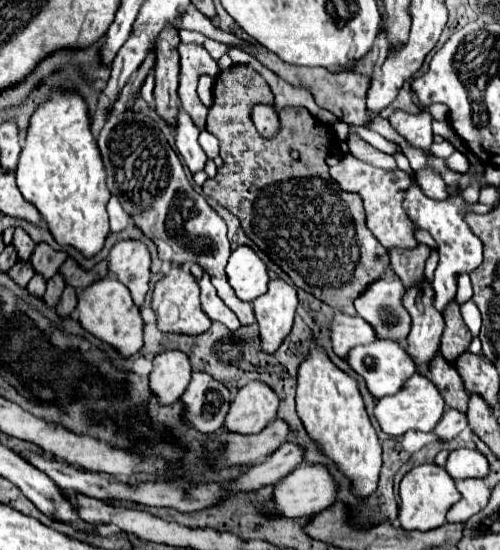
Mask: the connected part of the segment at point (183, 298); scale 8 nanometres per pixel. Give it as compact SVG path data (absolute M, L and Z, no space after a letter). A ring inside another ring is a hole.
M172 266L170 274L156 284L152 292L152 310L158 318L158 328L162 332L198 336L198 334L204 334L212 324L200 308L200 288L196 278L182 266Z

